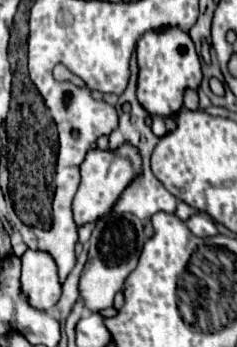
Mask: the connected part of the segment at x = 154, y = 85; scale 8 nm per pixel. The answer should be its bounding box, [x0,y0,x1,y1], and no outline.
[137,27,201,115]

